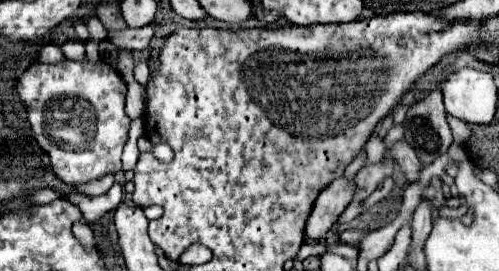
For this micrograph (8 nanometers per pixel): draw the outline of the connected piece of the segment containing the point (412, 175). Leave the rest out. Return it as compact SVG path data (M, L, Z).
M401 140L401 142L397 142L397 144L393 146L391 154L393 154L393 160L401 166L403 174L405 174L405 178L407 178L407 184L419 182L419 174L421 174L423 166L421 166L419 158L415 156L415 150L411 150L411 146L407 146L407 142Z

